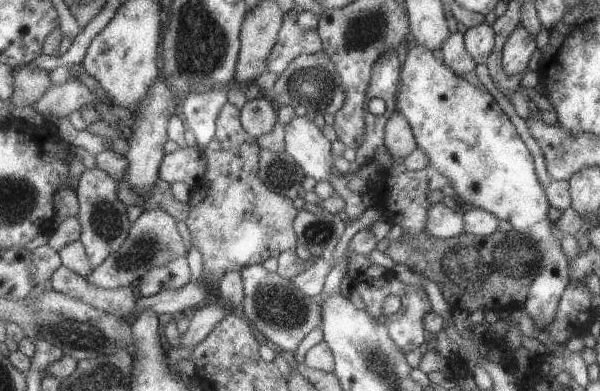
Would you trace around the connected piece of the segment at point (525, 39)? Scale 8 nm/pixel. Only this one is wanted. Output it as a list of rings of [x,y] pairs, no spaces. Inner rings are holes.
[[[520,23],[512,33],[508,35],[501,49],[502,71],[506,75],[514,75],[523,72],[530,55],[536,49],[534,37],[524,29]]]

